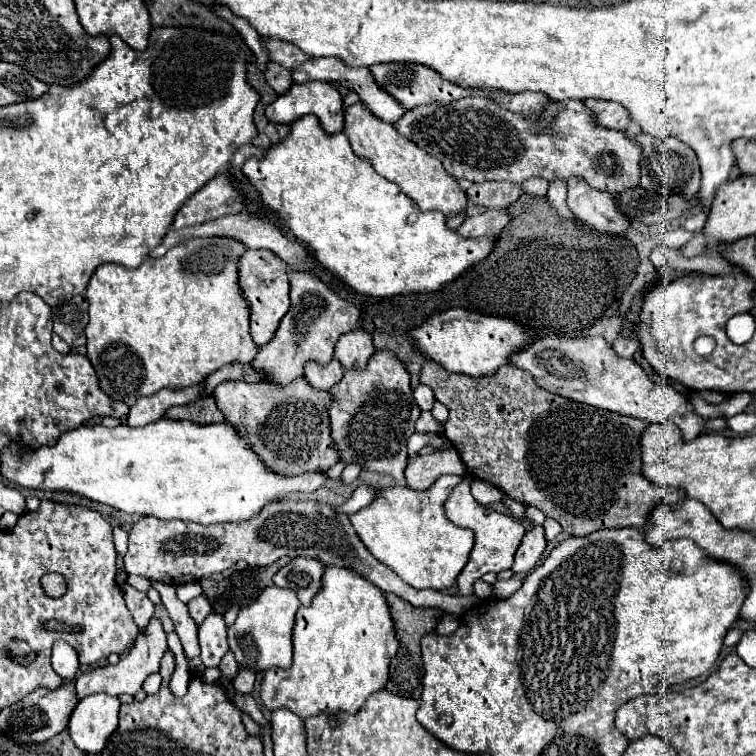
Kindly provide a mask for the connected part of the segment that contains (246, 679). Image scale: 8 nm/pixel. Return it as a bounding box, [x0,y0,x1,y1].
[234,668,256,694]

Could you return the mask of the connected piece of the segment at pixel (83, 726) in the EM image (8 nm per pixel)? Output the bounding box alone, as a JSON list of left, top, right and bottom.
[70,694,120,752]

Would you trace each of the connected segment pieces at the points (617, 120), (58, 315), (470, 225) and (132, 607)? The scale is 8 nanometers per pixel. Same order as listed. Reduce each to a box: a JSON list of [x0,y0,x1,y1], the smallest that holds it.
[[584,100,630,130],[52,296,88,350],[458,208,508,238],[124,586,154,628]]

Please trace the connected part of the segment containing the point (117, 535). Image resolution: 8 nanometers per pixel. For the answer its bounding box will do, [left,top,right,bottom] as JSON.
[114,526,128,556]

